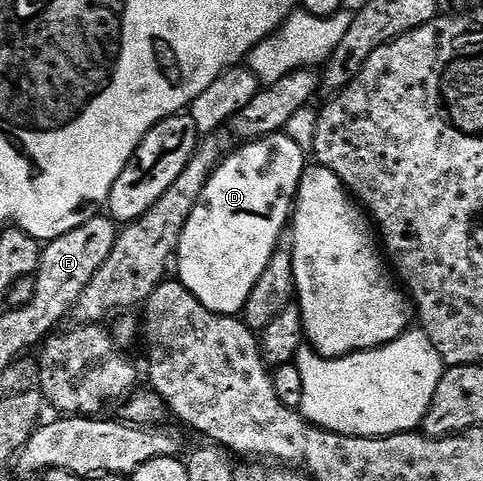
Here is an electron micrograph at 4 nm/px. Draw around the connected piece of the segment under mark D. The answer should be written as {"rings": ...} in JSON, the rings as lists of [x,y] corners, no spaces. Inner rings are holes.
{"rings":[[[283,132],[260,138],[257,142],[244,142],[241,147],[241,150],[234,151],[235,149],[233,149],[209,176],[208,183],[205,184],[204,191],[201,192],[196,207],[193,208],[190,216],[185,220],[178,247],[178,257],[174,262],[174,270],[176,266],[177,272],[180,273],[177,274],[178,280],[203,306],[210,308],[210,312],[215,314],[231,314],[233,316],[239,315],[243,311],[254,284],[258,284],[258,276],[262,276],[262,272],[266,269],[266,264],[270,264],[270,256],[276,251],[276,245],[280,243],[281,237],[289,225],[296,201],[296,193],[298,192],[298,184],[302,180],[306,165],[306,159],[304,159],[306,158],[306,151],[298,148],[298,144],[294,144],[294,140],[290,140],[290,136]]]}

